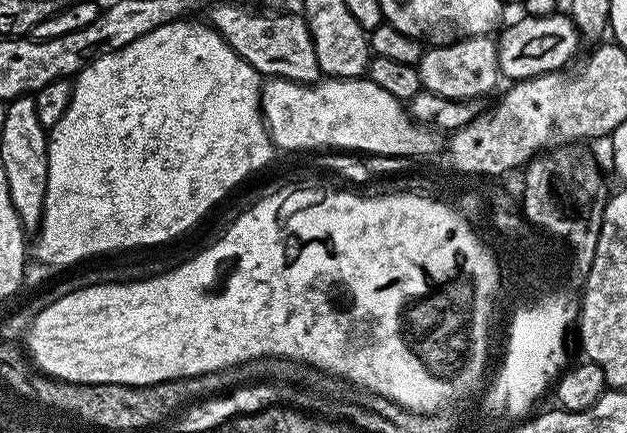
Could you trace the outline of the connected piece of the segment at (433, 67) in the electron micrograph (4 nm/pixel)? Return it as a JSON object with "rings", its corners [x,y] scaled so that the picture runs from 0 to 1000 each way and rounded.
{"rings":[[[780,79],[746,81],[721,99],[700,97],[673,120],[673,139],[665,145],[675,203],[702,224],[762,233],[797,192],[794,162],[794,102]]]}

